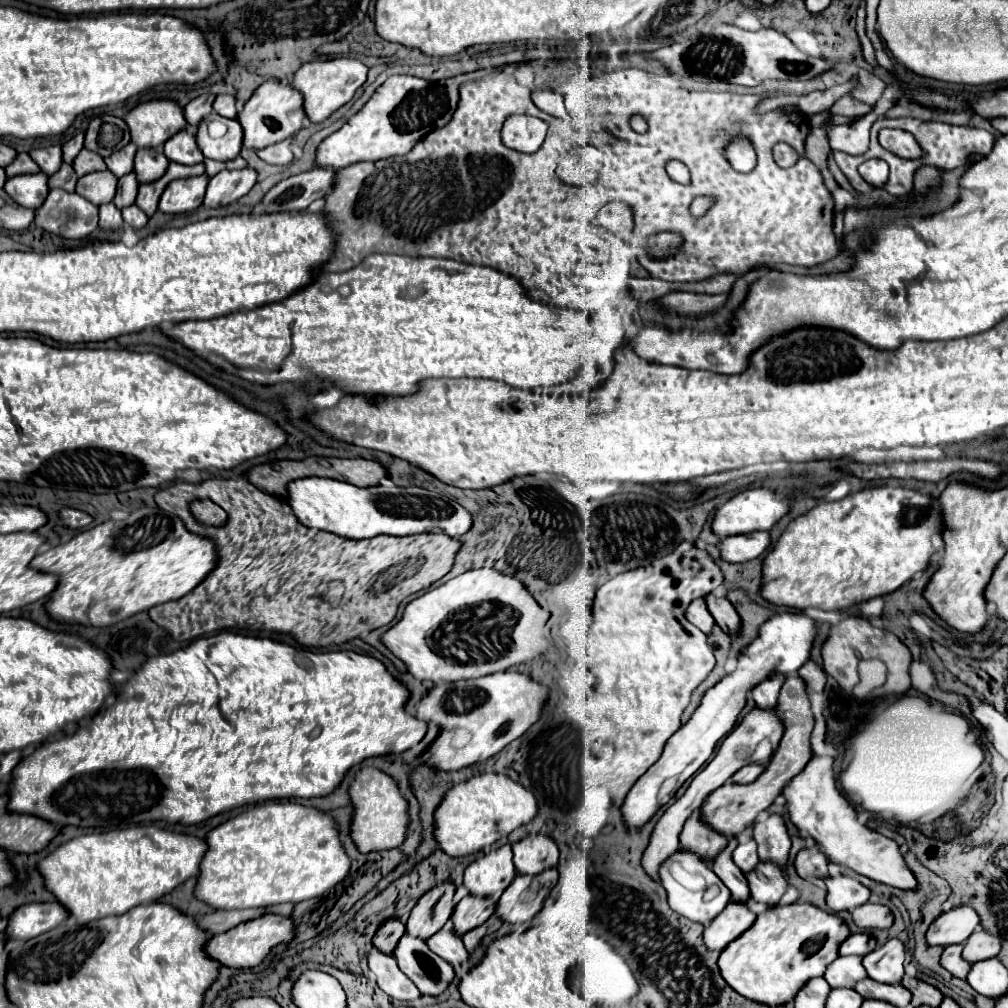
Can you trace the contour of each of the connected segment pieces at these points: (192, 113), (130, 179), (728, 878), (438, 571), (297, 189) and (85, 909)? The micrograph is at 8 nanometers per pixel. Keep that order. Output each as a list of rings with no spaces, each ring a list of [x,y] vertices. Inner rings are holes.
[[[204,93],[204,95],[196,97],[194,101],[190,101],[190,103],[184,107],[186,121],[188,121],[192,127],[198,127],[200,121],[212,111],[212,103],[214,103],[214,95],[212,95],[212,93]]]
[[[128,173],[124,177],[120,177],[118,181],[118,191],[116,191],[116,197],[114,197],[114,203],[116,207],[128,207],[136,201],[136,195],[138,195],[138,179],[136,179],[136,173]]]
[[[732,837],[728,841],[728,845],[712,861],[712,871],[730,889],[732,899],[736,899],[736,901],[748,901],[750,899],[750,895],[748,895],[748,881],[744,879],[744,873],[732,863],[732,851],[736,849],[736,845],[738,845],[738,839]]]
[[[208,479],[202,483],[174,483],[166,489],[160,489],[156,495],[156,505],[168,513],[174,513],[184,521],[184,527],[190,533],[202,535],[216,545],[216,567],[208,573],[208,577],[192,589],[188,595],[176,601],[168,601],[164,605],[152,607],[150,619],[166,629],[176,641],[192,641],[200,635],[212,633],[212,627],[244,627],[244,623],[254,621],[258,629],[288,633],[304,647],[328,647],[340,645],[354,637],[362,637],[382,625],[388,625],[402,599],[414,595],[422,589],[428,589],[432,583],[442,579],[460,549],[460,541],[448,535],[420,533],[410,537],[392,537],[380,535],[376,539],[352,541],[340,539],[338,535],[304,529],[302,523],[296,523],[288,503],[284,499],[264,495],[252,483],[244,479]],[[194,499],[210,499],[218,503],[228,513],[228,523],[224,527],[206,527],[194,521],[188,511],[188,503]],[[414,559],[418,567],[398,567],[404,561]]]
[[[314,167],[306,173],[288,177],[262,197],[262,211],[304,211],[312,201],[326,197],[332,187],[332,179],[334,171],[322,167]]]
[[[136,825],[106,833],[80,835],[72,841],[66,841],[38,863],[38,871],[44,877],[44,887],[60,903],[64,903],[70,917],[76,919],[78,923],[90,923],[100,917],[122,915],[124,911],[142,903],[152,903],[164,897],[166,893],[170,893],[174,887],[182,885],[186,879],[196,877],[204,851],[206,851],[206,843],[192,835],[172,833],[166,829],[158,829],[154,825]]]

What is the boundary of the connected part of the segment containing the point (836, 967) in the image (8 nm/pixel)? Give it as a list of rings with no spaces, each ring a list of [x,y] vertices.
[[[856,955],[834,959],[834,963],[830,963],[824,973],[824,979],[830,987],[854,987],[856,981],[864,977],[864,967],[860,967],[860,957]]]

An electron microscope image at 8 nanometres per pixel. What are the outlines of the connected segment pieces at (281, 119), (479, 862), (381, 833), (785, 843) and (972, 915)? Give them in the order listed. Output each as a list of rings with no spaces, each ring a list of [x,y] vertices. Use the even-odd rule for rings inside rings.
[[[268,79],[254,91],[250,101],[244,105],[242,113],[238,115],[238,121],[244,127],[244,147],[264,149],[272,143],[278,143],[278,141],[284,141],[288,137],[296,135],[304,127],[304,121],[306,121],[304,97],[290,83],[280,83],[278,79]]]
[[[510,843],[478,857],[464,871],[464,885],[472,895],[490,895],[498,899],[516,875]]]
[[[362,767],[356,771],[354,781],[350,783],[348,789],[354,815],[352,815],[352,841],[356,843],[360,853],[370,853],[370,851],[382,851],[382,849],[394,849],[398,847],[404,837],[406,837],[406,825],[408,825],[408,805],[398,793],[398,787],[392,777],[386,773],[374,769],[374,767]]]
[[[768,815],[754,821],[754,841],[758,843],[760,859],[772,859],[776,865],[784,865],[790,851],[790,835],[782,815]]]
[[[956,907],[942,913],[928,929],[928,945],[954,945],[966,941],[972,931],[980,925],[980,917],[972,907]]]

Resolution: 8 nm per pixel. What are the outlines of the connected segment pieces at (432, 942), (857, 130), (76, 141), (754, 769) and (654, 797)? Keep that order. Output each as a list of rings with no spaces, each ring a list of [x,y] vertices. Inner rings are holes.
[[[448,921],[436,935],[426,939],[426,945],[450,965],[460,965],[468,961],[468,951],[464,949],[462,939],[454,933],[452,921]]]
[[[868,113],[862,119],[848,123],[848,125],[838,125],[838,127],[828,127],[828,139],[832,143],[832,149],[838,151],[848,151],[848,155],[862,155],[868,151],[870,141],[870,127],[878,119],[876,113]]]
[[[78,133],[76,137],[72,137],[68,143],[64,143],[62,153],[64,153],[64,161],[72,163],[74,157],[80,153],[80,149],[84,147],[84,133]]]
[[[746,765],[740,771],[736,771],[730,779],[732,779],[732,783],[752,783],[762,771],[764,771],[762,765]]]
[[[780,613],[760,627],[760,635],[740,653],[736,669],[704,693],[700,707],[666,741],[662,757],[634,783],[622,805],[622,819],[626,827],[638,829],[646,825],[656,815],[656,811],[664,807],[676,795],[676,791],[704,765],[704,761],[712,755],[716,743],[724,735],[728,735],[736,725],[736,719],[746,705],[746,691],[750,691],[752,687],[756,687],[760,681],[764,681],[774,673],[782,675],[796,673],[808,661],[814,635],[816,635],[816,621],[810,619],[808,615]]]

